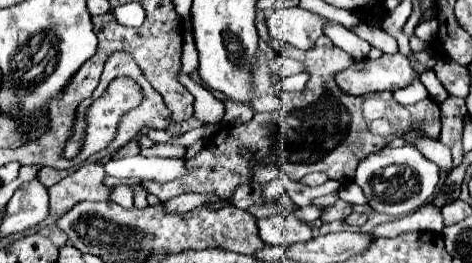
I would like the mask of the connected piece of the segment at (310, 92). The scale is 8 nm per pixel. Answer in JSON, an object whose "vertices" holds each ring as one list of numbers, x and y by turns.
{"vertices":[[325,35,309,51,299,51,291,45,285,45,283,53,287,57,303,61,305,71,311,75,311,79,307,81,303,91,283,93,283,109,289,111,281,113,279,123,271,123,269,113,257,113,249,123,243,123,239,127,221,127,195,157,187,159,187,173,183,177,169,183,143,181,147,193,157,195,161,203,181,193,215,193,223,199,229,199,233,191,251,177,249,163,239,155,241,149,253,151,257,161,263,165,281,165,289,161,291,177,297,177,297,181,313,171,323,171,333,181,353,181,359,157,367,157,367,153,375,153,387,145,387,137,373,135,367,127,363,113,357,111,357,97,345,95,333,81,335,73,353,65,353,57,333,45]]}

